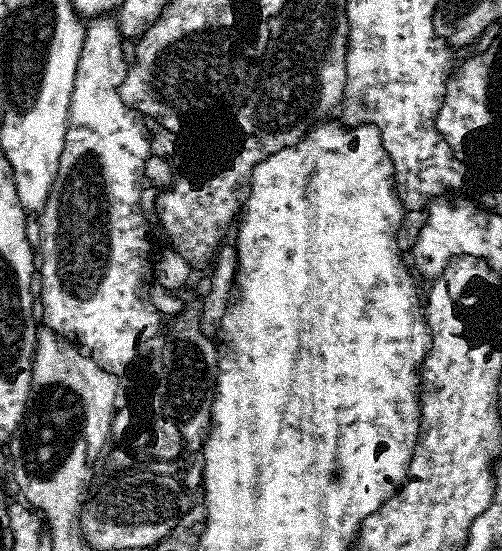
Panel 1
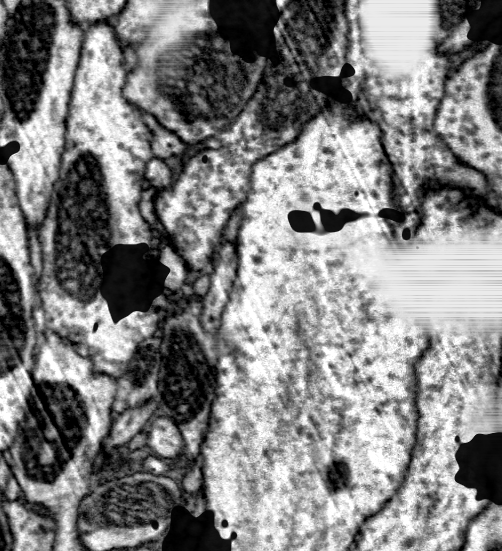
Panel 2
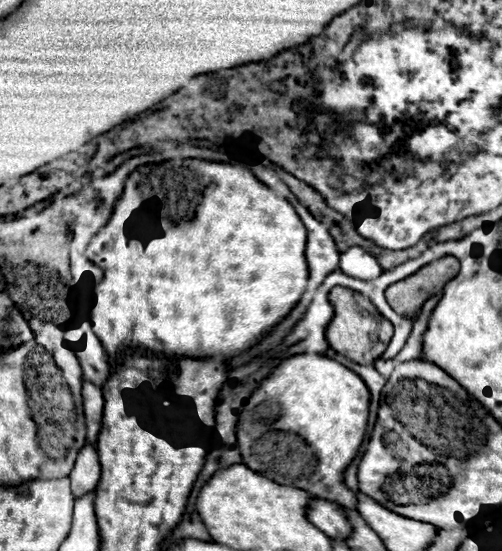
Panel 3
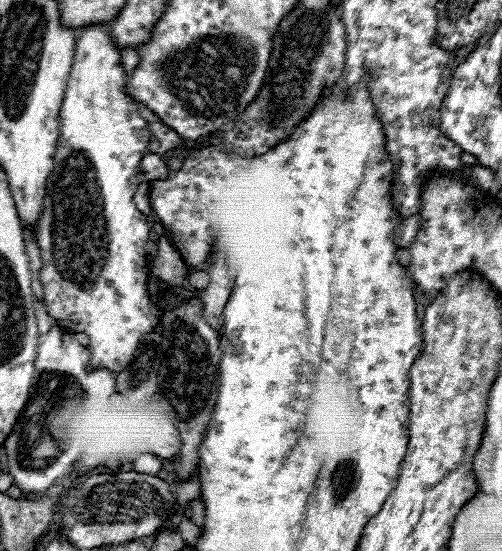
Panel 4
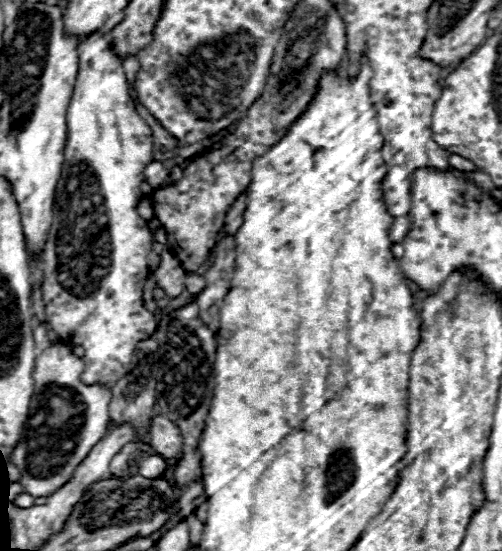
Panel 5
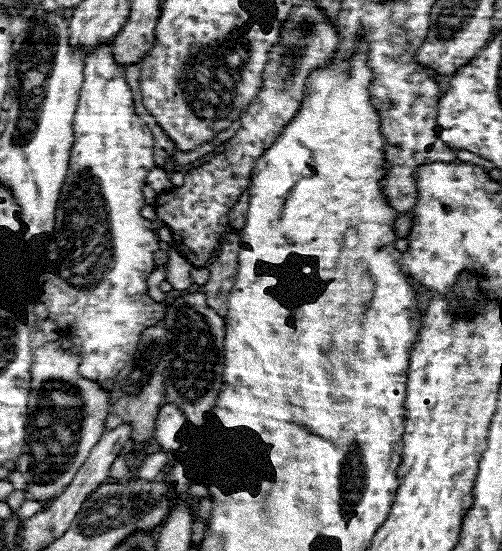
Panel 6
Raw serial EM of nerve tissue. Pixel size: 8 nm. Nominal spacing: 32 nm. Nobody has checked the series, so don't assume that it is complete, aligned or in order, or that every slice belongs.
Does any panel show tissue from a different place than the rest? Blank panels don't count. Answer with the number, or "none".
3

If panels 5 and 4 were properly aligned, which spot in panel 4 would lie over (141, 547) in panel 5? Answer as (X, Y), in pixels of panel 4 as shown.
(133, 546)

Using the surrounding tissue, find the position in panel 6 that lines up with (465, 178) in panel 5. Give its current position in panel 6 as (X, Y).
(476, 173)

